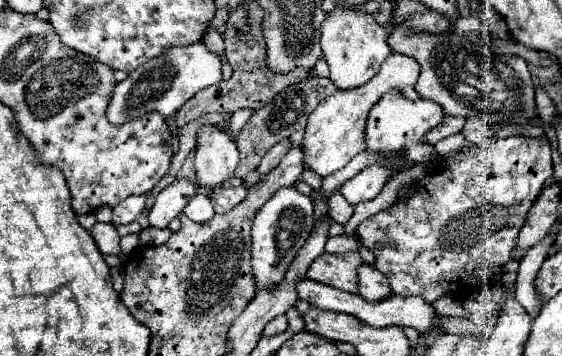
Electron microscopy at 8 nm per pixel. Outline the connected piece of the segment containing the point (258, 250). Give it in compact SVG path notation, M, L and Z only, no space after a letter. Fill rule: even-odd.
M293 185L277 189L271 201L267 201L255 215L253 221L253 249L251 249L251 265L253 265L253 275L257 279L257 289L271 289L277 285L289 263L293 261L295 253L301 249L305 243L309 231L313 229L313 199L299 193Z

